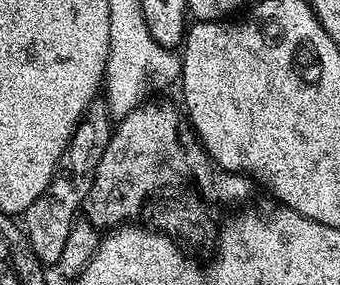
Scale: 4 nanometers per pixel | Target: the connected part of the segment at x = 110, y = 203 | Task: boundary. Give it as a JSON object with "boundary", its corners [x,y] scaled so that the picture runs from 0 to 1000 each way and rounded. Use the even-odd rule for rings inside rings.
{"boundary":[[[429,354],[329,446],[303,561],[285,568],[268,674],[256,674],[247,765],[309,814],[382,772],[403,772],[415,733],[441,705],[438,681],[471,684],[482,653],[568,635],[606,712],[697,709],[750,667],[718,611],[676,611],[626,579],[579,474],[550,439],[535,389],[485,358]]]}

